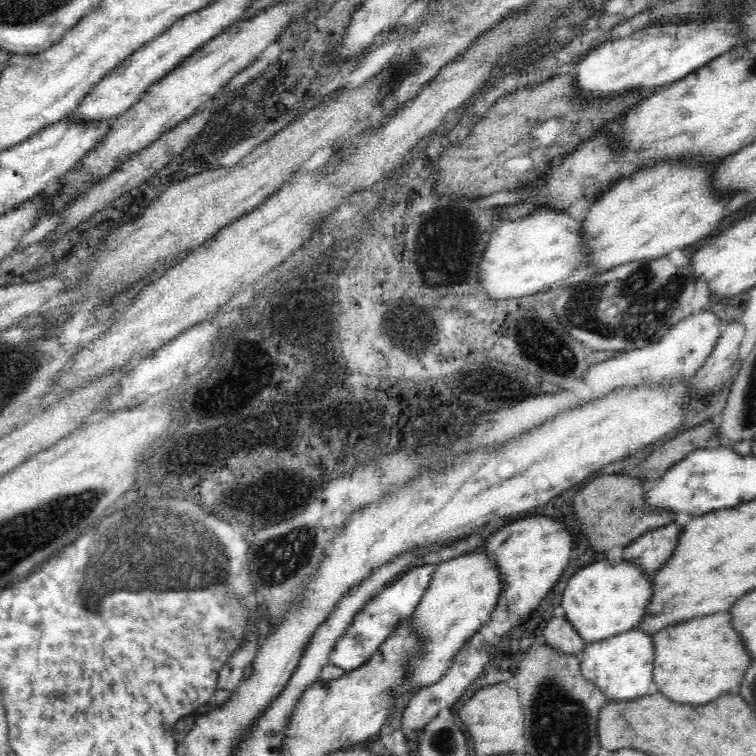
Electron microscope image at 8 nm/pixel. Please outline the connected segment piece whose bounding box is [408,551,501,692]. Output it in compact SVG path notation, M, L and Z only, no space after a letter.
M470 551L435 566L430 586L411 616L411 626L417 628L417 636L422 641L419 657L412 660L408 672L413 692L434 685L444 677L466 639L489 621L500 591L499 569L487 554Z

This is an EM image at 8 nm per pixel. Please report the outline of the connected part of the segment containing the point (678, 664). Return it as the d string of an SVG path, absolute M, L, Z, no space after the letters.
M714 613L703 617L691 618L678 624L670 624L652 636L653 657L653 690L660 691L674 702L706 705L722 696L724 692L738 692L738 686L744 678L744 672L753 662L749 650L743 644L740 635L730 623L730 613Z

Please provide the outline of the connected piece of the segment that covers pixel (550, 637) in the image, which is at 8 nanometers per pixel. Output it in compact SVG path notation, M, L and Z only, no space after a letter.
M552 614L550 622L546 624L542 637L544 645L550 646L558 654L579 657L584 651L584 639L574 631L574 627L564 619L564 616Z

